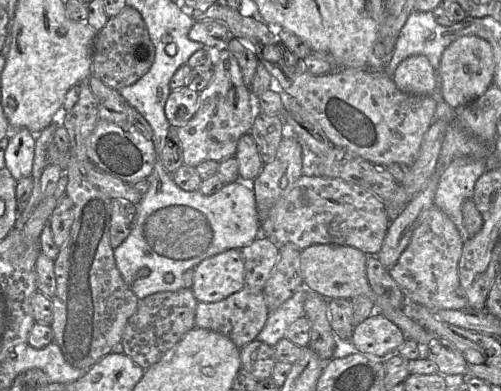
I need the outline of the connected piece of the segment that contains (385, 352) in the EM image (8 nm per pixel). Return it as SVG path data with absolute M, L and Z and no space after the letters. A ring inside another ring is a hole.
M376 311L354 327L351 338L357 353L372 354L381 359L397 353L405 340L401 330Z

